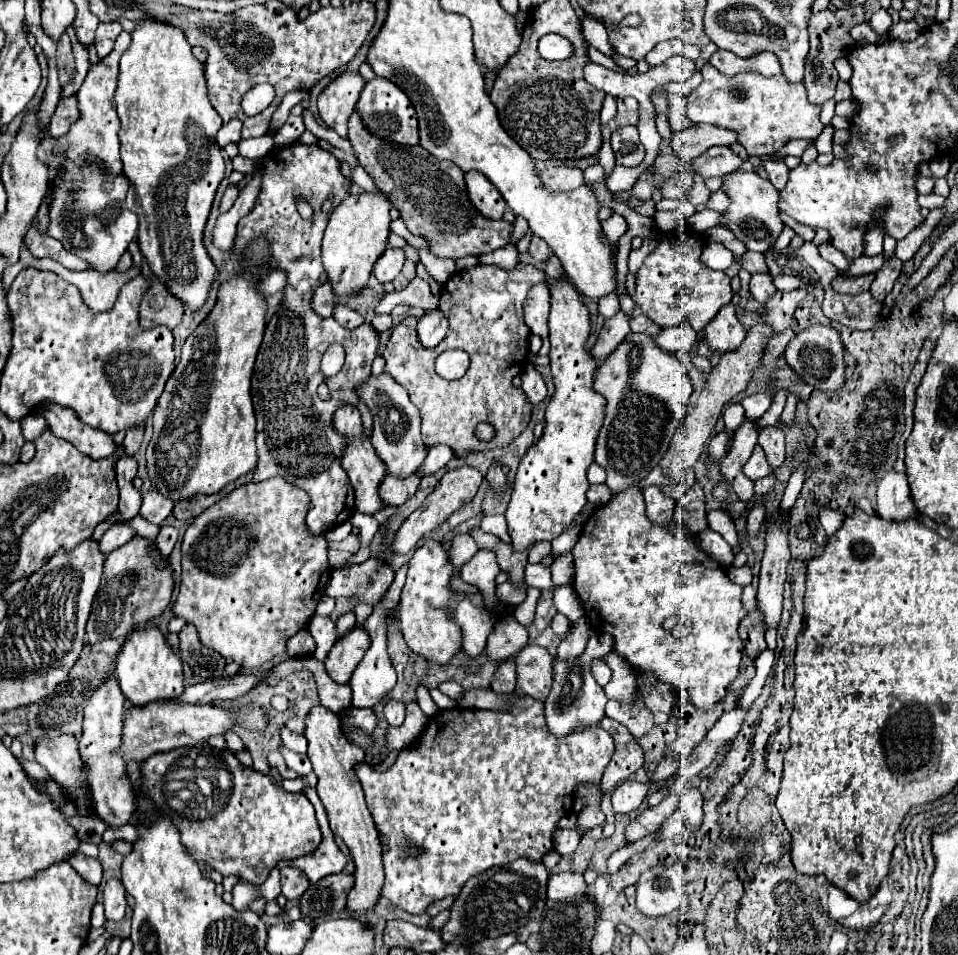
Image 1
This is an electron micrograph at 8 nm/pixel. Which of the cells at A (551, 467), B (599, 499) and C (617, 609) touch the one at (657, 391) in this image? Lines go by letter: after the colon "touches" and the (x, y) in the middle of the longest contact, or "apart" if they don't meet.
A: touches (604, 411)
B: touches (608, 487)
C: touches (623, 490)

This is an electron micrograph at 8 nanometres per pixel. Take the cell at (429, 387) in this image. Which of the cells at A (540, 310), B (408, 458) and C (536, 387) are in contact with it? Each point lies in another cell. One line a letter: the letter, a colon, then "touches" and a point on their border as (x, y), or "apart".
A: touches (523, 304)
B: touches (411, 403)
C: touches (526, 398)

